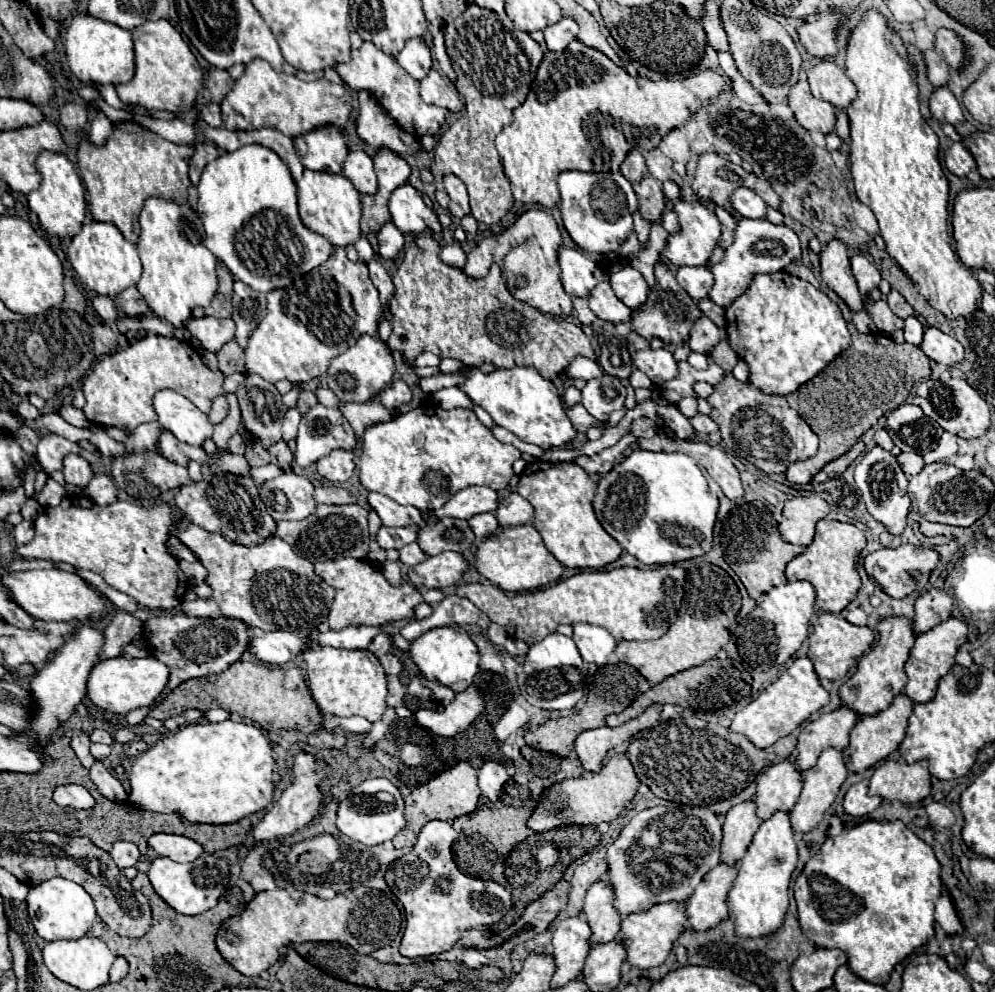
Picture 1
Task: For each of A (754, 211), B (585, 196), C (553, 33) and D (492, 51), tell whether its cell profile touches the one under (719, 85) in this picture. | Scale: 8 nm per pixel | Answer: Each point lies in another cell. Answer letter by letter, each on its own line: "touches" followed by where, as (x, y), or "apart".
A: apart
B: touches (578, 170)
C: touches (563, 49)
D: touches (510, 123)

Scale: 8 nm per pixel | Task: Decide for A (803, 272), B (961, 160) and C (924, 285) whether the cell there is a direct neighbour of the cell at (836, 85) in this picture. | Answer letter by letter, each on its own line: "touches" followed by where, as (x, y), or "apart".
A: apart
B: apart
C: touches (853, 84)

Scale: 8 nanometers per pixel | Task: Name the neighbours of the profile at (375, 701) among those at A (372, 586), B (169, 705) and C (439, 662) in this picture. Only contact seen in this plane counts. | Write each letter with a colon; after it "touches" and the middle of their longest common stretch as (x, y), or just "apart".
A: apart
B: touches (310, 692)
C: apart

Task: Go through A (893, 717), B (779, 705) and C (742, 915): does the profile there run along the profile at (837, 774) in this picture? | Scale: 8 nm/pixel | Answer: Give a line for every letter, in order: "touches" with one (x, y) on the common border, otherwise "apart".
A: touches (845, 762)
B: apart
C: touches (791, 823)

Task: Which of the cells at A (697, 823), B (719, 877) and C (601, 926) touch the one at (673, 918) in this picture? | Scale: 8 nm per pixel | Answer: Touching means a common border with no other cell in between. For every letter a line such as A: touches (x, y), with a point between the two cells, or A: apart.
A: touches (654, 904)
B: touches (686, 914)
C: touches (620, 927)

